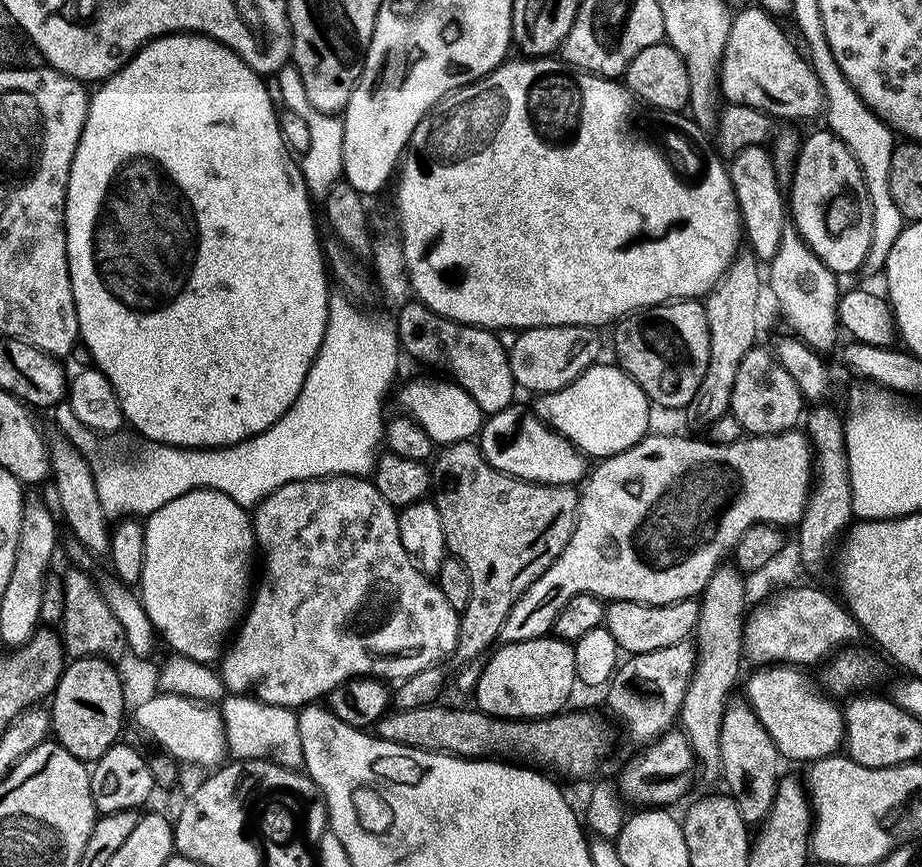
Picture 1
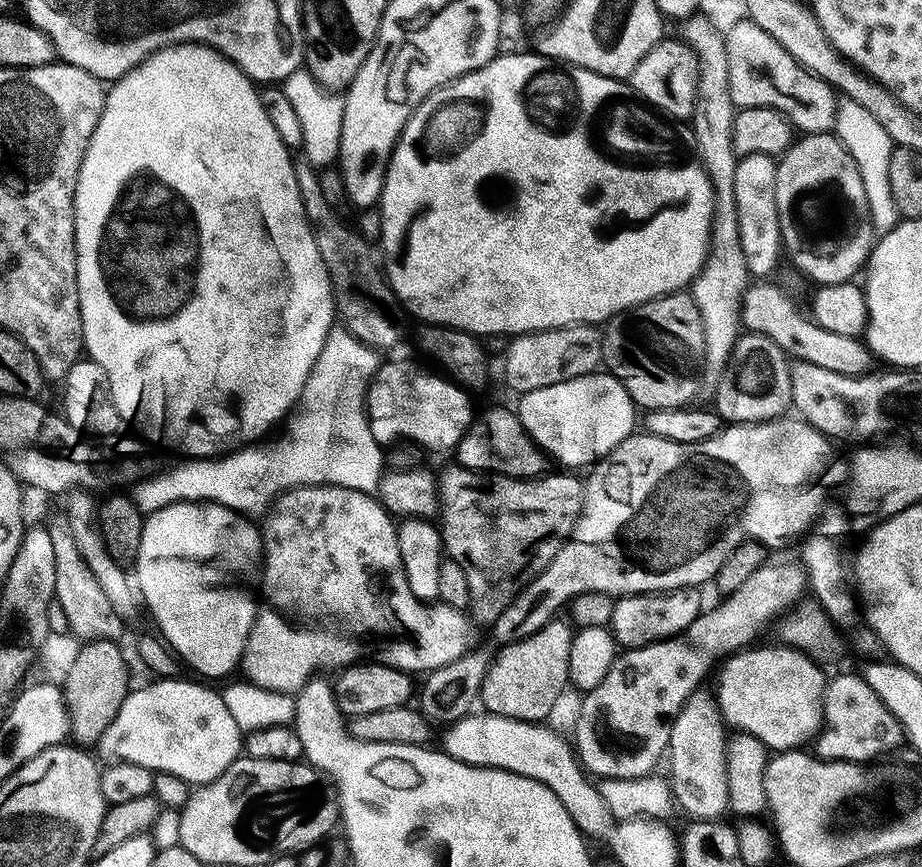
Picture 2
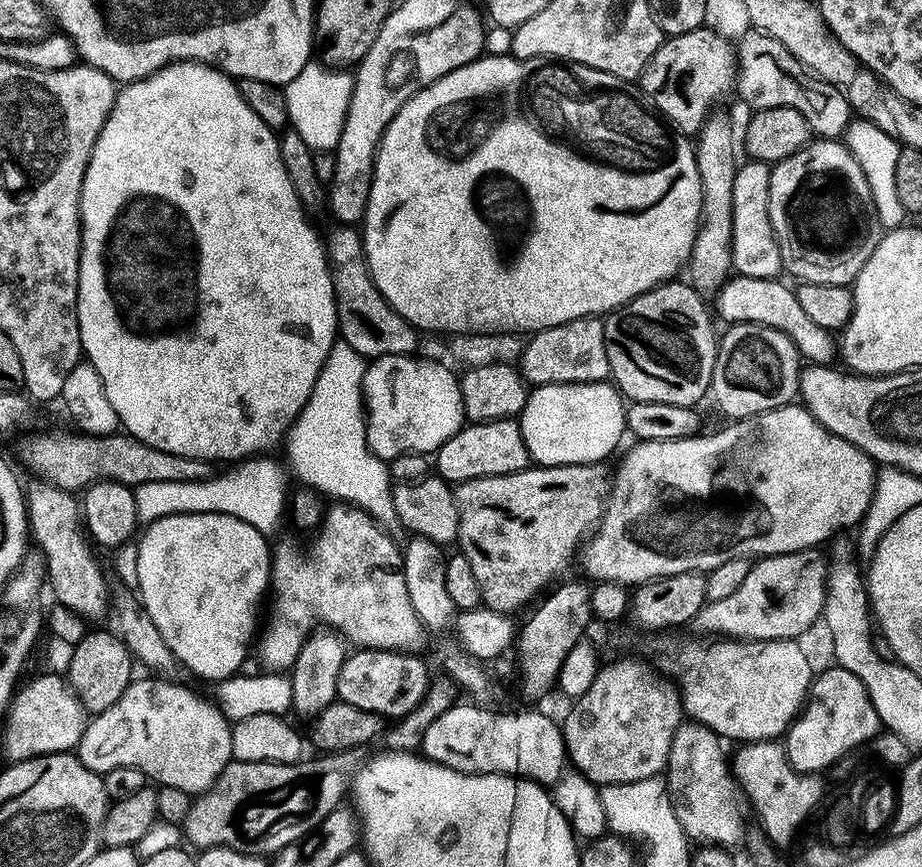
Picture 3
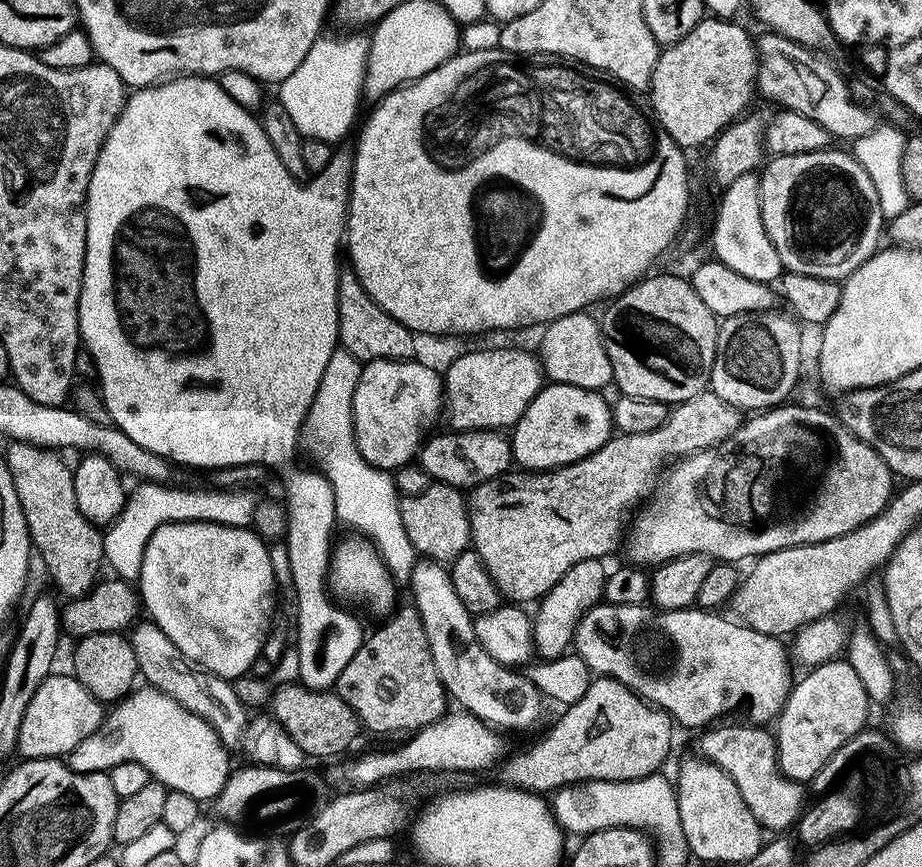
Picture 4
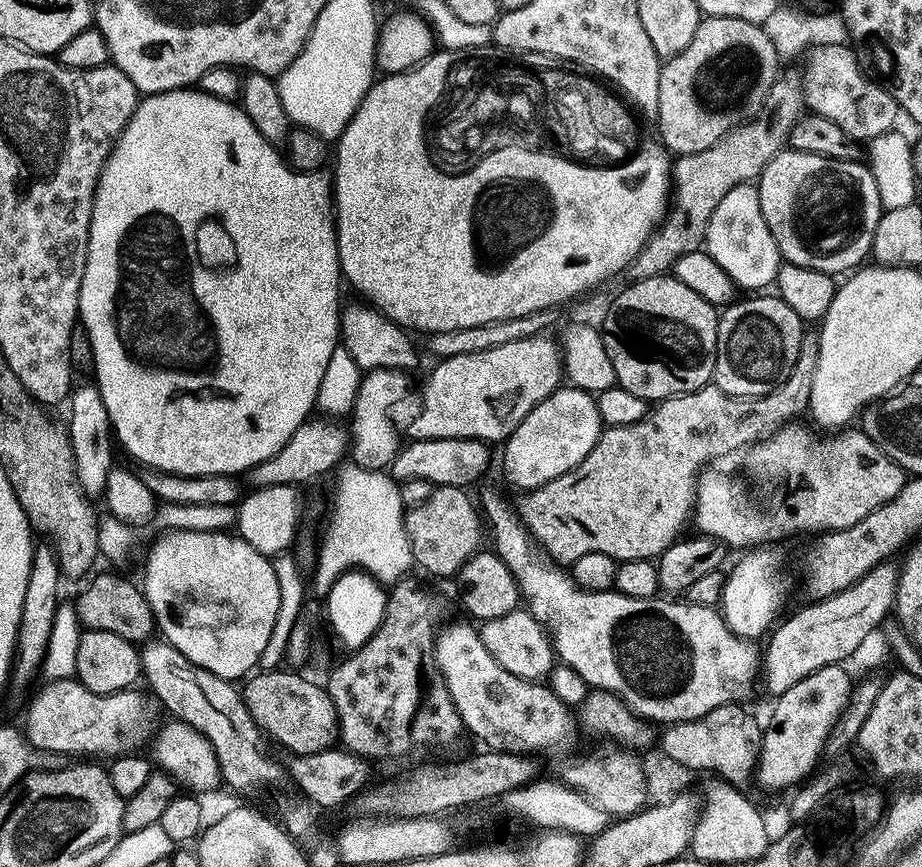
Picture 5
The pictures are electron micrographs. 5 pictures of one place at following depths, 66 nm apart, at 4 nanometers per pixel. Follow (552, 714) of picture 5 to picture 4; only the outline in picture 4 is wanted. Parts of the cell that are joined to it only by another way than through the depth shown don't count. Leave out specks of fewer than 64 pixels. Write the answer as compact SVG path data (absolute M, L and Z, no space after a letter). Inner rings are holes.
M423 558L417 559L416 565L414 566L410 578L406 582L407 587L412 587L412 600L411 603L416 609L416 613L422 618L422 626L424 627L424 633L429 642L430 654L433 655L434 666L437 667L438 678L444 684L444 691L449 697L454 701L457 700L459 707L465 712L469 712L471 716L477 716L482 722L486 722L491 728L499 730L501 733L509 734L508 732L524 732L536 719L540 716L540 702L542 702L541 697L538 695L535 686L532 685L531 679L527 675L519 676L519 671L513 670L504 664L500 664L495 661L494 658L490 658L486 650L476 641L475 636L475 626L473 624L474 616L466 610L465 606L462 606L461 599L454 592L454 586L451 585L451 574L449 569L445 567L441 561L438 560L426 560Z

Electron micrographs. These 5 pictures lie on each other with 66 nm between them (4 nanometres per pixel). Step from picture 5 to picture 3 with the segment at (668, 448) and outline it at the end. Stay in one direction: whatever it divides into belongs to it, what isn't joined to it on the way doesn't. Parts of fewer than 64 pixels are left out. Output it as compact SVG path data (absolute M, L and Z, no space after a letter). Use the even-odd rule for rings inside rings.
M603 463L563 464L562 466L550 466L549 468L529 466L514 474L498 474L497 476L487 476L486 478L470 478L466 482L455 485L456 503L460 505L460 509L458 510L458 534L456 535L455 543L457 545L460 544L458 546L458 552L464 555L466 560L470 562L475 581L478 582L478 590L480 591L483 607L488 608L490 611L515 614L514 612L518 611L523 604L529 603L528 605L531 605L541 595L539 592L544 587L547 589L553 583L551 580L571 560L573 563L578 549L583 545L586 537L595 532L596 525L599 524L600 519L604 516L604 505L608 502L608 489L610 487L610 472L609 469L606 470L604 467L605 465Z

